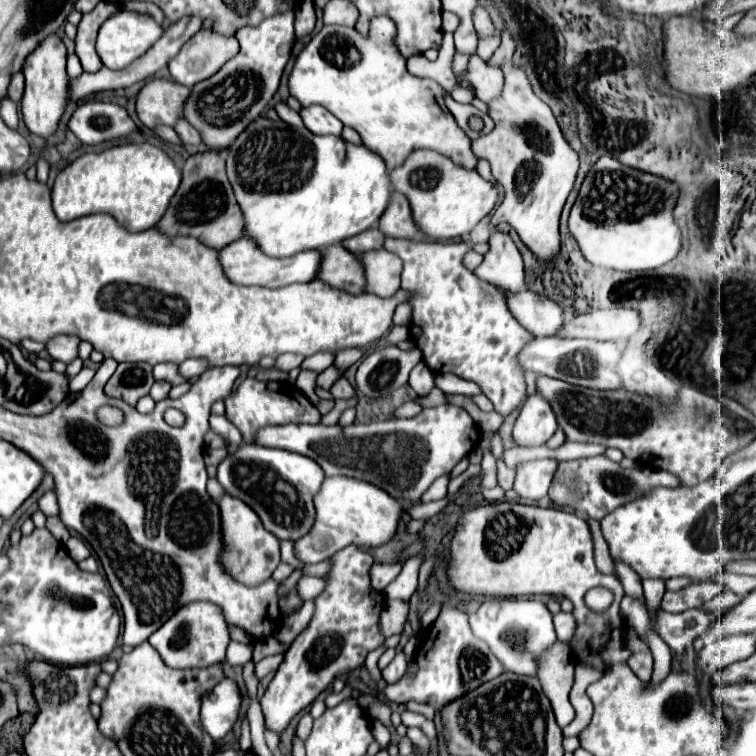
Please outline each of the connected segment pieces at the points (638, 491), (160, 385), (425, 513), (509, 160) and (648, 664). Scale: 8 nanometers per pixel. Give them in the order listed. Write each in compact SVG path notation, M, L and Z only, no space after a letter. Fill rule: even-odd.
M604 455L598 457L586 457L576 461L562 461L554 473L552 485L550 485L550 499L560 507L572 507L576 513L584 513L590 519L600 521L608 513L612 513L616 507L634 501L636 497L642 497L652 487L678 487L680 481L662 469L622 469L618 463L610 461Z
M154 381L152 389L150 389L150 397L154 401L160 401L160 399L166 399L168 397L168 391L170 391L170 383L168 381Z
M440 499L440 501L434 501L434 503L420 503L420 505L410 505L404 507L407 513L410 513L412 519L430 519L434 517L436 513L442 511L442 507L448 505L448 499Z
M504 63L500 67L504 71L504 87L502 93L488 103L488 115L494 121L494 129L486 135L480 135L472 141L472 151L476 157L484 157L492 165L494 179L504 187L506 197L502 205L496 209L492 217L492 225L498 225L500 221L510 223L526 247L532 249L532 253L540 261L550 261L560 251L560 235L558 235L558 221L562 207L574 187L576 173L578 173L578 153L568 145L568 141L562 137L562 131L558 127L558 121L552 113L552 109L534 93L532 83L528 81L528 75L524 75L524 69L520 69L514 63Z
M628 631L628 645L634 649L632 657L630 657L630 669L642 679L642 681L650 681L652 675L652 653L648 651L646 643L642 639L636 639L632 635L632 631Z

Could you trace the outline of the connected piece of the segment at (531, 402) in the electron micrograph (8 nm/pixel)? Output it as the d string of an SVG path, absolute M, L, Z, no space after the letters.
M532 393L522 405L512 435L520 447L534 447L544 445L556 429L558 421L552 413L552 407L548 401L544 401L544 397L540 397L540 393Z

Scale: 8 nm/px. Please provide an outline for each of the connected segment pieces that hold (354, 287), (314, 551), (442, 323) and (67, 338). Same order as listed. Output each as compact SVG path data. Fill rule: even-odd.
M340 243L326 247L322 253L324 259L318 279L354 295L366 291L366 273L358 257L348 253Z
M326 477L314 497L316 521L310 533L296 541L296 555L304 563L320 563L348 545L380 547L392 539L402 505L372 483L354 477Z
M490 217L480 221L480 225L472 231L472 239L460 241L460 243L440 243L440 241L404 241L404 239L386 239L384 249L400 255L404 267L402 267L402 289L412 293L410 305L412 305L412 319L410 319L410 337L416 343L416 347L422 351L422 361L428 365L434 373L454 373L462 379L474 381L480 385L482 393L494 403L494 409L502 413L504 417L518 407L526 397L526 385L524 385L524 373L516 363L518 351L532 339L532 335L512 317L506 297L496 291L486 281L480 281L472 271L468 271L462 265L464 255L476 245L486 243L490 237Z
M56 335L50 341L46 341L46 351L52 359L70 363L76 357L76 349L78 349L80 339L72 337L72 335Z

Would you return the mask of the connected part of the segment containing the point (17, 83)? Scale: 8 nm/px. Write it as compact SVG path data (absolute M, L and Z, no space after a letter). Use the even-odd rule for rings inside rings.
M16 73L12 77L10 89L8 89L8 99L12 99L14 103L20 103L22 95L24 95L24 75L22 73Z

